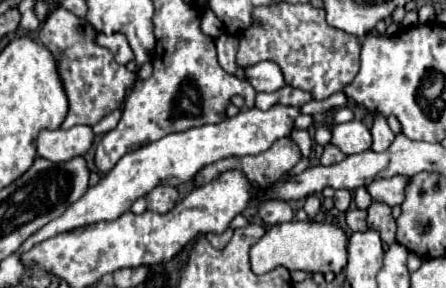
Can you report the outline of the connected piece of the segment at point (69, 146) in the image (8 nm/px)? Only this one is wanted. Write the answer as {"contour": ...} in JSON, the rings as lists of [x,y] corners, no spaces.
{"contour":[[[89,127],[71,129],[43,129],[37,137],[37,155],[55,163],[69,161],[77,155],[85,155],[93,143],[93,131]]]}

